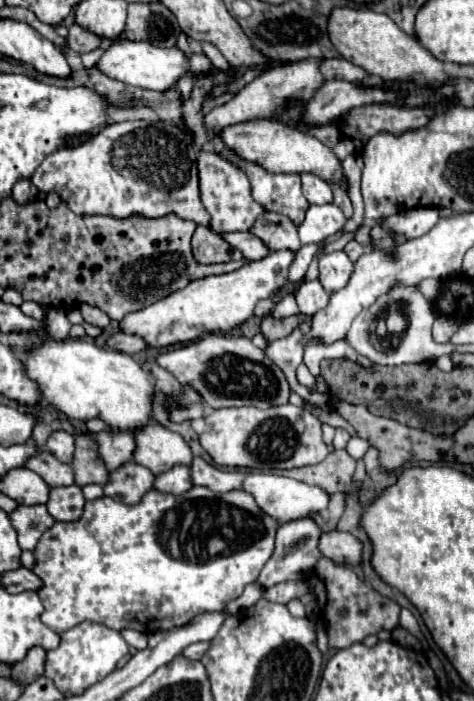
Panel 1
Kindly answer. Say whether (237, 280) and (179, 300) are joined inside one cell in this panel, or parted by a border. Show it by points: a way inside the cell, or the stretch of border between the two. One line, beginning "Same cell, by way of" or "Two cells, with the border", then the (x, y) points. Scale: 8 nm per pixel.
Same cell, by way of (211, 302)

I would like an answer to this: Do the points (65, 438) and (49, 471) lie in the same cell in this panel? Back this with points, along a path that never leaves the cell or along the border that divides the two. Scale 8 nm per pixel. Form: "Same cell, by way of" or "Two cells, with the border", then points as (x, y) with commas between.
Two cells, with the border (45, 446), (58, 461), (70, 464)

